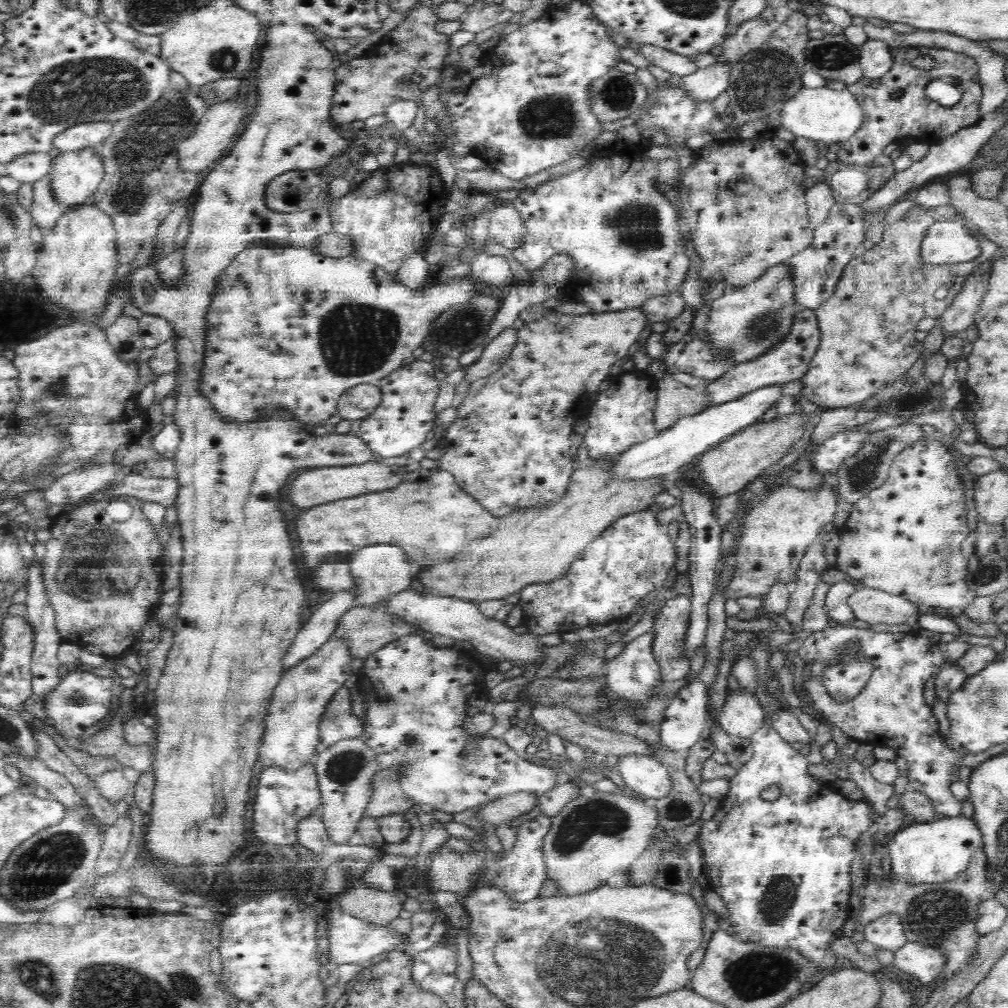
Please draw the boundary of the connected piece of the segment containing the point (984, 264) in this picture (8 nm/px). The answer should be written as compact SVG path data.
M988 258L973 264L960 292L940 316L943 332L962 332L972 326L976 311L989 286L993 259Z

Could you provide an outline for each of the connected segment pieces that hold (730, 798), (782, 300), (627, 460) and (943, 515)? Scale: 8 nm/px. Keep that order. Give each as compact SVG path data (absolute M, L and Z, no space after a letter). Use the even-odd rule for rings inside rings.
M763 721L750 739L754 749L754 758L740 768L738 775L731 778L727 795L720 799L719 811L712 816L710 821L705 821L702 824L698 833L704 859L703 872L706 874L709 890L716 892L728 909L728 920L731 924L726 930L728 936L736 938L736 941L740 941L741 944L752 944L766 949L788 949L800 953L801 960L804 960L805 964L808 964L808 968L812 969L811 978L814 978L814 974L818 974L820 977L842 964L842 959L834 951L834 944L835 940L840 938L842 934L842 925L848 922L850 917L849 900L851 894L850 879L848 879L848 864L852 860L852 847L850 846L856 843L855 841L861 832L870 829L874 818L879 814L874 807L870 806L868 799L850 800L843 797L839 791L834 794L828 793L826 786L808 773L809 762L802 754L790 747L789 742L781 737L773 723L766 724ZM773 783L779 785L780 797L773 801L762 799L760 792Z
M784 265L768 266L752 283L740 286L727 284L719 298L713 300L706 327L714 334L718 345L734 346L735 362L744 362L768 350L777 339L784 338L789 319L795 310L792 307L793 287Z
M779 385L765 386L763 389L752 391L743 397L716 405L712 404L698 414L680 418L672 427L663 429L658 437L635 444L627 451L623 451L615 470L623 478L648 478L652 474L666 474L670 477L678 466L692 462L692 459L696 458L698 454L703 454L718 446L724 438L759 421L761 415L769 407L775 408L775 404L781 396Z
M923 433L898 452L882 486L872 488L852 503L847 522L839 529L835 568L853 578L855 585L904 595L924 609L940 606L961 610L980 597L978 590L968 586L968 558L960 551L969 532L964 483L952 463L954 457L948 451L951 443L946 438L930 440L928 435Z

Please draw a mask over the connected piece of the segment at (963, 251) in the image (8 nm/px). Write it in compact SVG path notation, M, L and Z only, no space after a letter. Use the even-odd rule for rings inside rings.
M956 221L935 222L922 242L923 258L932 263L962 262L978 256L978 250L977 240Z

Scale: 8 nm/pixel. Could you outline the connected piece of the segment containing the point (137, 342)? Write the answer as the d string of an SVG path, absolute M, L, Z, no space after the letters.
M121 315L109 327L105 328L104 334L110 347L116 353L116 357L122 363L129 365L139 360L140 350L145 347L145 344L137 319Z

